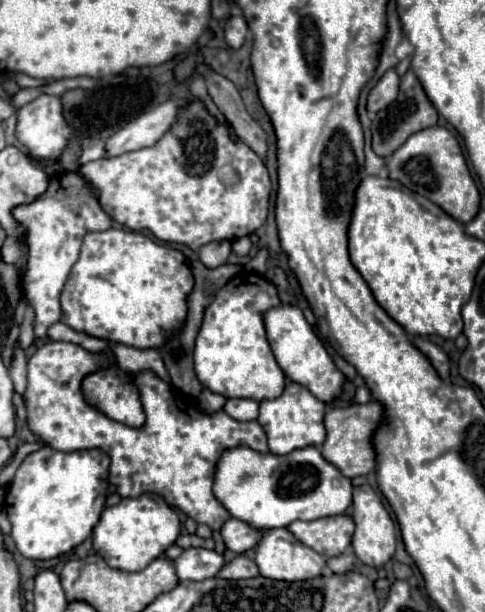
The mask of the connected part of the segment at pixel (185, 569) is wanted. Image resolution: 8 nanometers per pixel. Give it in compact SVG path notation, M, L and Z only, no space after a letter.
M186 548L176 560L172 560L172 566L180 582L214 578L224 564L226 560L222 554L216 554L214 550L206 548Z

